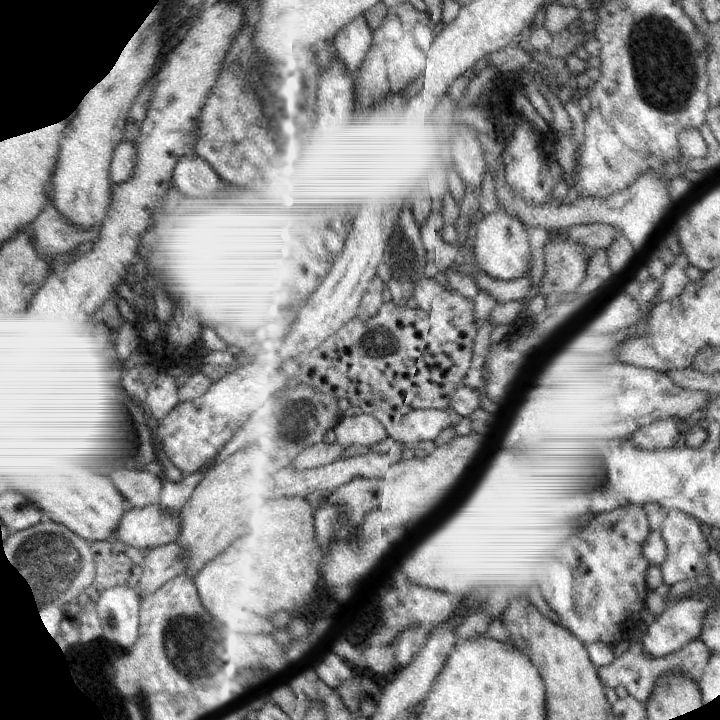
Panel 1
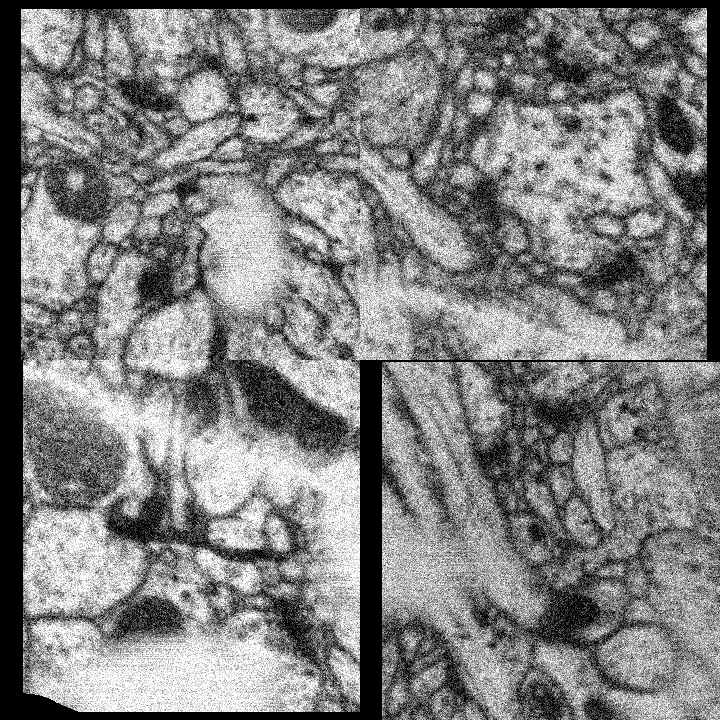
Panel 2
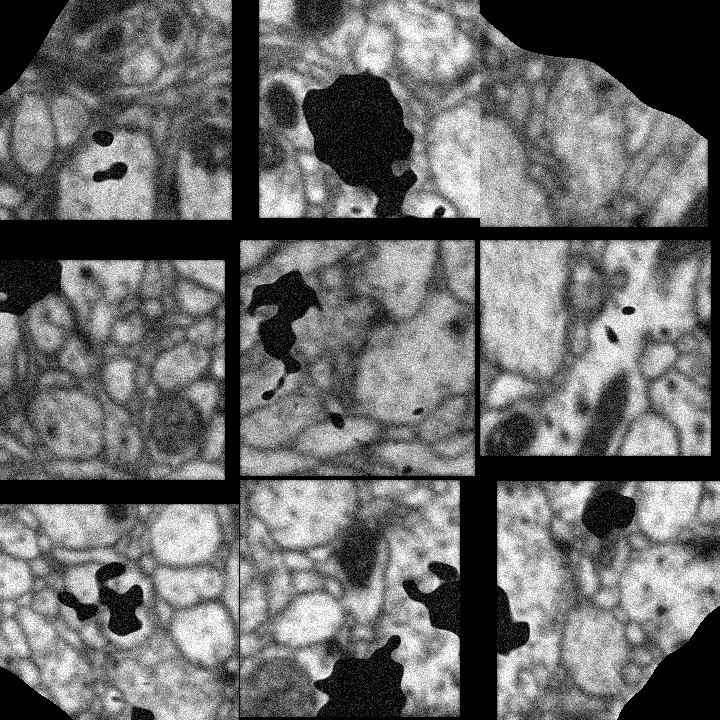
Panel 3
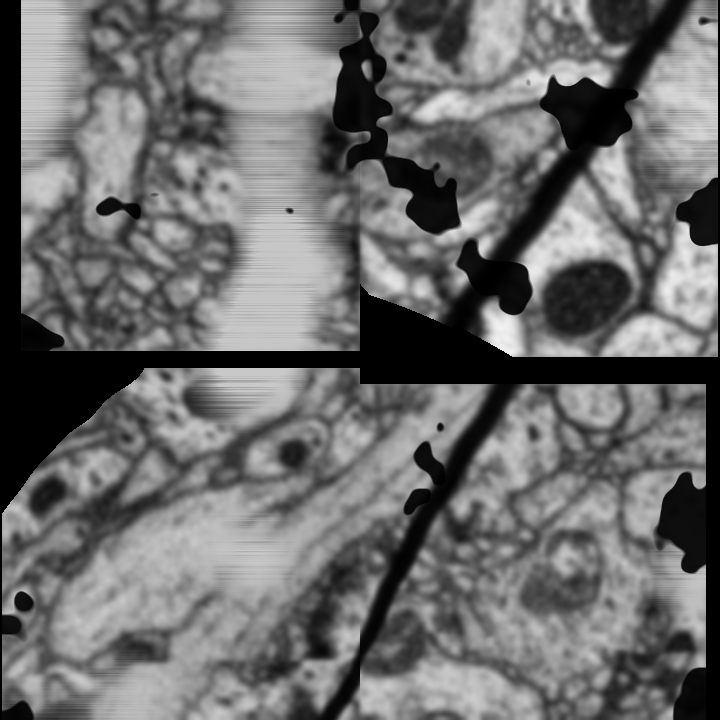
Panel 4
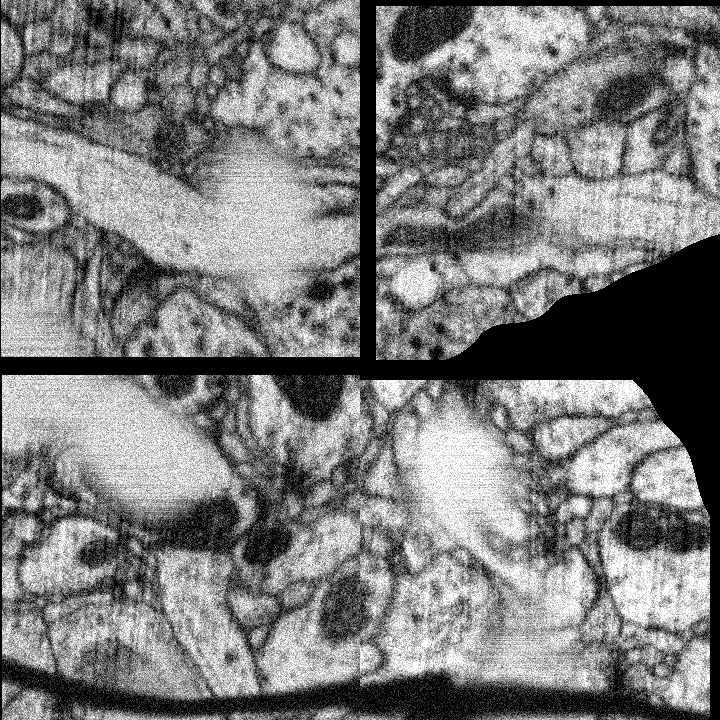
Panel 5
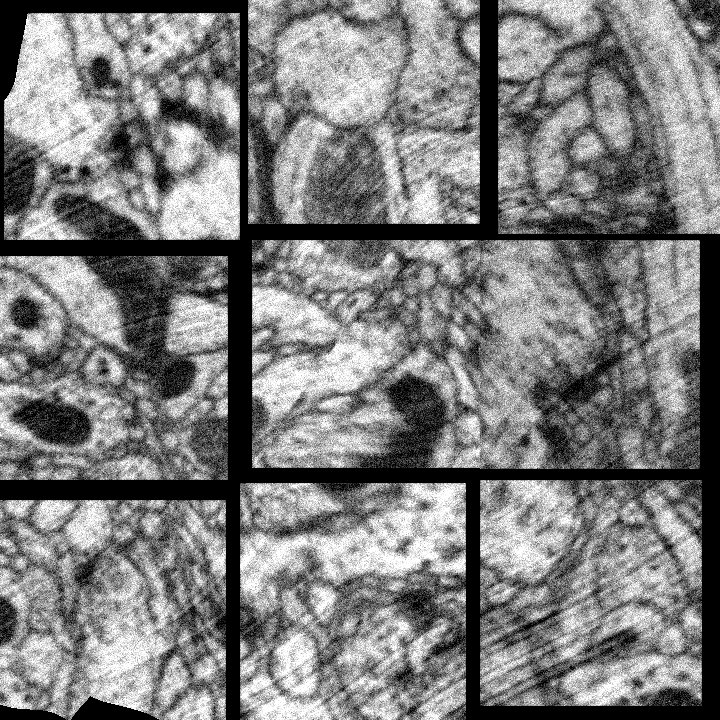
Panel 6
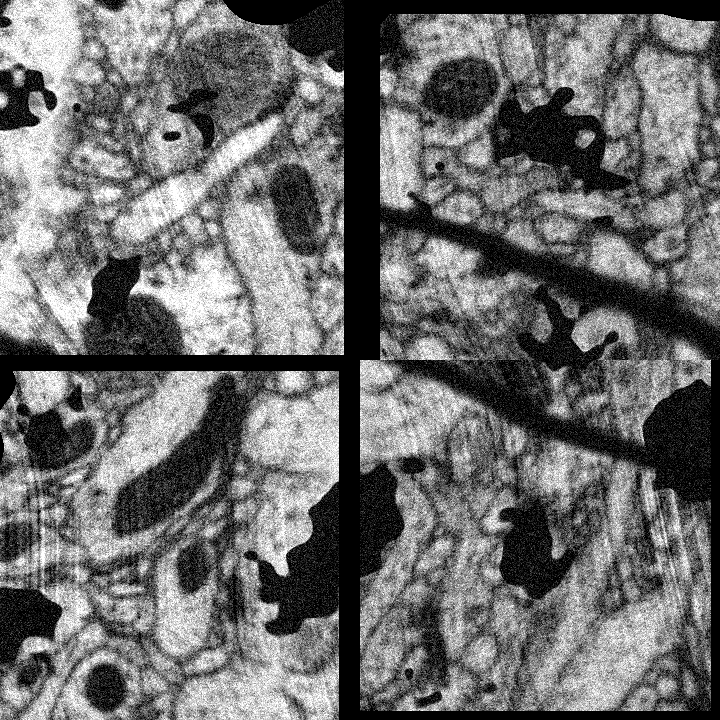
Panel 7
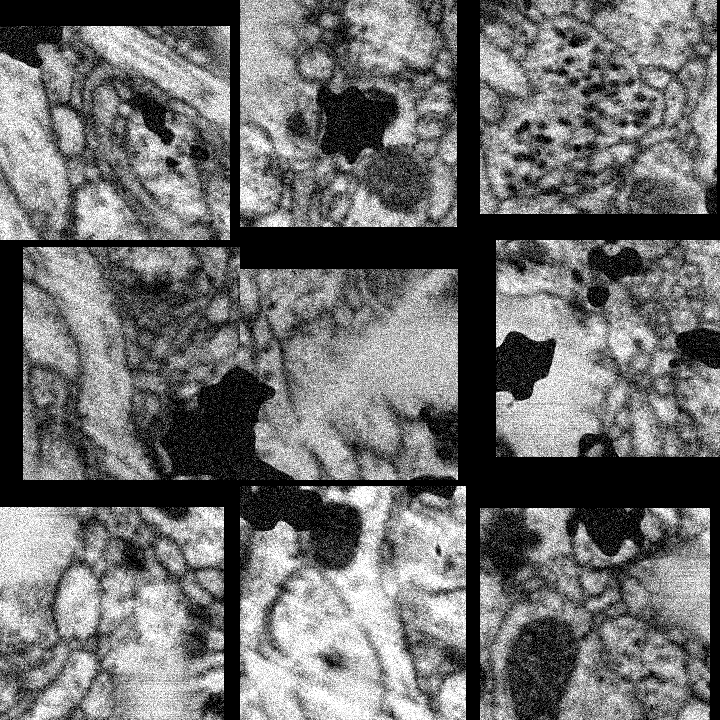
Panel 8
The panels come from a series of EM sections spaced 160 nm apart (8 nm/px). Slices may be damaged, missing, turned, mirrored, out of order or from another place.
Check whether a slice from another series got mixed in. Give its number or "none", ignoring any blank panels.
3

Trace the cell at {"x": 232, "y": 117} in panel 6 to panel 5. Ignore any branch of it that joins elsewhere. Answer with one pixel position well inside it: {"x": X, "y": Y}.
{"x": 8, "y": 588}

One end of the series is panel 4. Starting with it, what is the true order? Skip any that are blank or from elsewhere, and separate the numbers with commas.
4, 7, 5, 6, 2, 8, 1

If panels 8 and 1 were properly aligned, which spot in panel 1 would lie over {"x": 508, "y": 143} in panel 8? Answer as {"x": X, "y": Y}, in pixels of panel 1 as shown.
{"x": 337, "y": 359}

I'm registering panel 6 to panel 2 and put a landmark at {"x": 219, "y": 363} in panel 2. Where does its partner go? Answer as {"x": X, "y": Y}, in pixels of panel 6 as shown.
{"x": 145, "y": 295}

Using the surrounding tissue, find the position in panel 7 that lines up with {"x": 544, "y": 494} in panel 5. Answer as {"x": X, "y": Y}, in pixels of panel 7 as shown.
{"x": 679, "y": 124}

